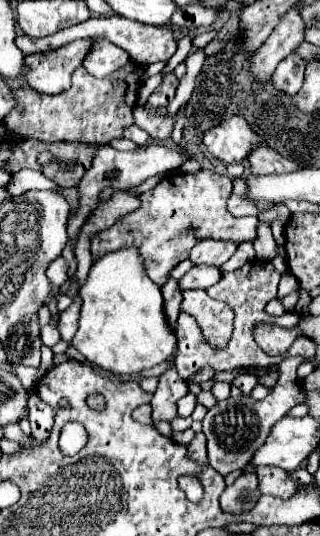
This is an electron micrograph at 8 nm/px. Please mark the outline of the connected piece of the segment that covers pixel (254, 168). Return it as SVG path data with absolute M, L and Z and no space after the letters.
M256 148L250 156L250 170L255 175L284 174L284 172L296 172L302 166L280 156L272 148Z

